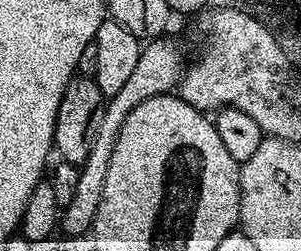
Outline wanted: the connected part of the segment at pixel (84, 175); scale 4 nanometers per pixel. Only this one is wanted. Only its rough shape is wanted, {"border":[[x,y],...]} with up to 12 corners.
{"border":[[169,36],[142,45],[63,208],[63,230],[86,233],[99,212],[123,120],[170,93],[187,58]]}

